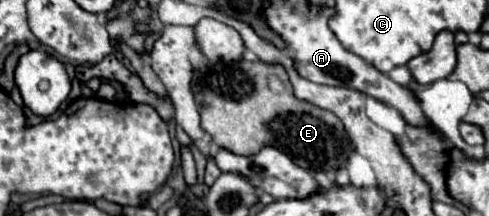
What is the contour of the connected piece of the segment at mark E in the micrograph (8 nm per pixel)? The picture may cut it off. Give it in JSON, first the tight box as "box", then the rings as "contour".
{"box":[193,61,351,171],"contour":[[[231,61],[231,63],[215,63],[205,73],[193,69],[193,95],[197,101],[197,109],[201,115],[201,129],[211,135],[213,143],[223,149],[229,149],[237,155],[255,155],[259,149],[271,145],[275,149],[285,151],[299,167],[313,171],[327,171],[345,165],[345,159],[351,149],[351,141],[343,129],[343,123],[337,115],[309,101],[301,101],[293,95],[291,87],[285,87],[283,93],[273,93],[269,89],[267,77],[273,65],[265,65],[263,61]]]}

